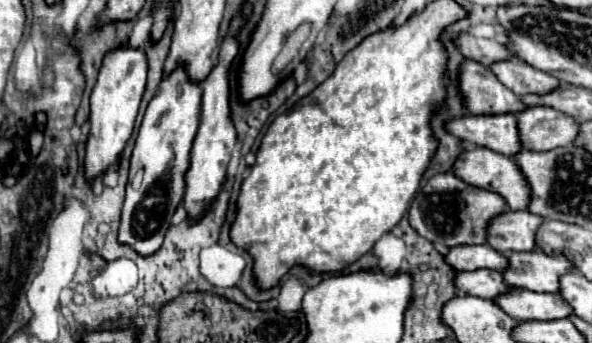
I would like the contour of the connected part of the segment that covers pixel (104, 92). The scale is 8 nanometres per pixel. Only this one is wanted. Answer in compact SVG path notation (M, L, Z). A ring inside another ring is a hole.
M124 43L124 47L116 47L116 51L108 51L108 55L104 55L104 63L90 97L90 135L84 159L88 181L96 181L120 157L134 129L140 99L146 89L146 77L148 59L142 49L132 49L128 43Z

